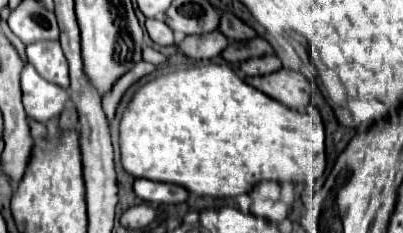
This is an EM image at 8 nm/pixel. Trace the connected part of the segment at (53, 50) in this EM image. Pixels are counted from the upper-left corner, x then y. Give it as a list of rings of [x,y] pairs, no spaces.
[[[42,40],[26,44],[26,58],[30,64],[34,64],[34,68],[38,68],[38,72],[42,72],[42,76],[46,76],[46,80],[62,88],[70,86],[68,62],[64,58],[58,40]]]

